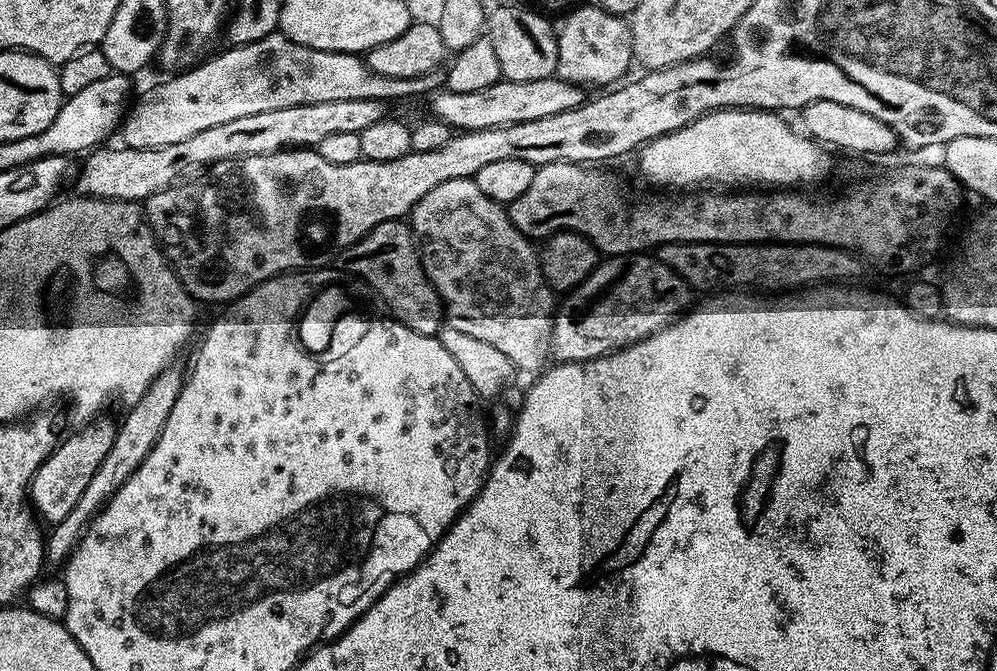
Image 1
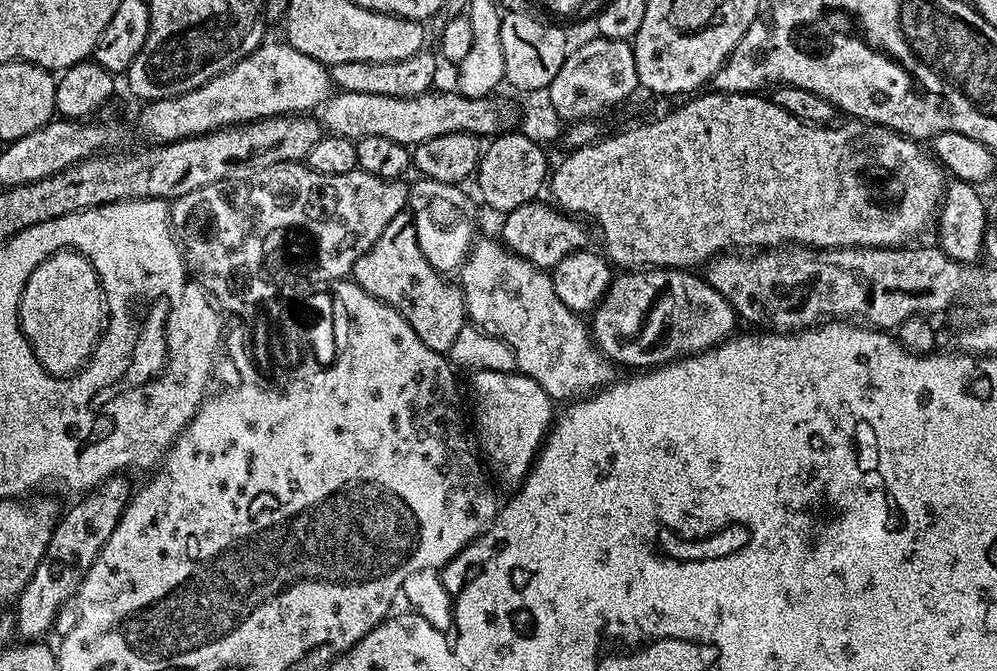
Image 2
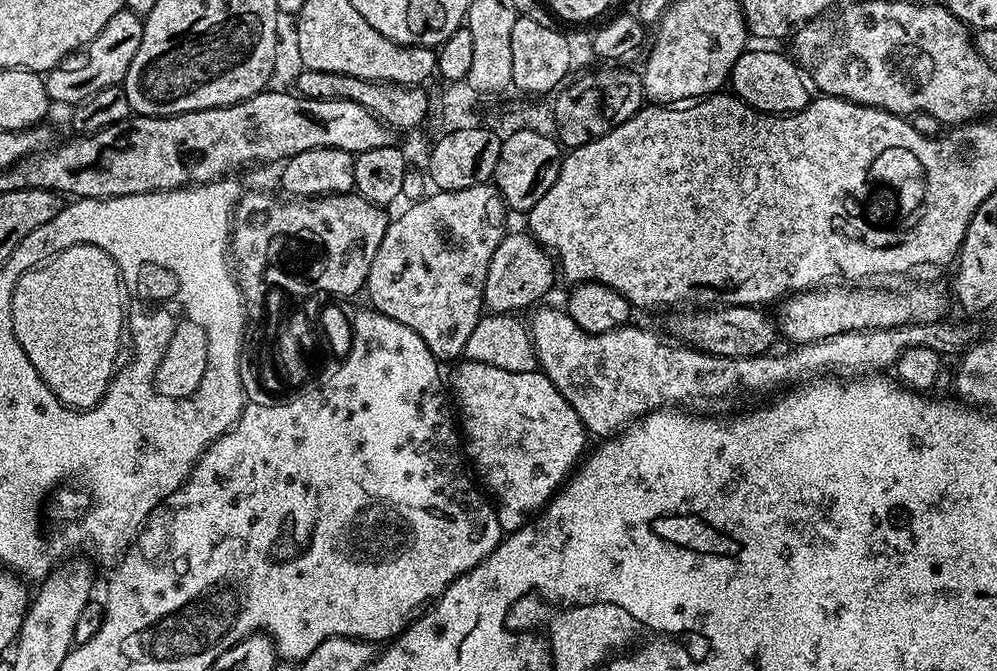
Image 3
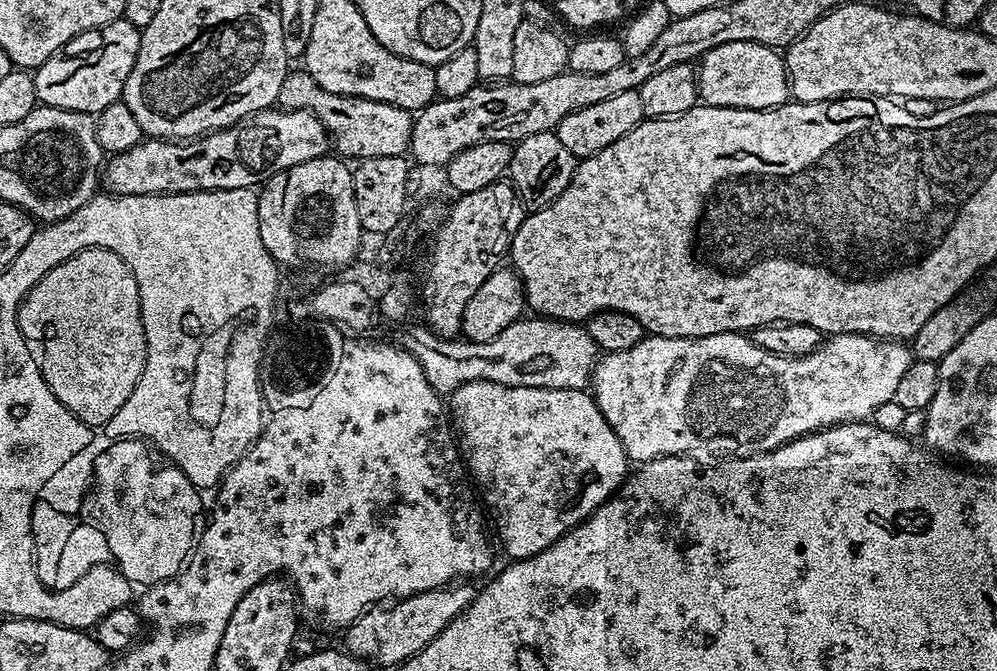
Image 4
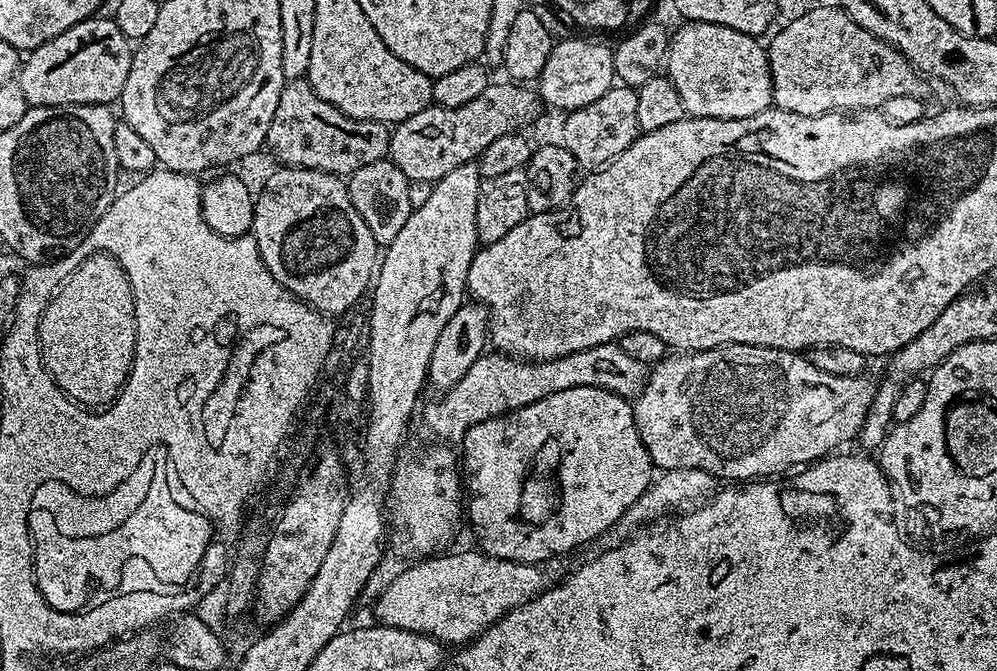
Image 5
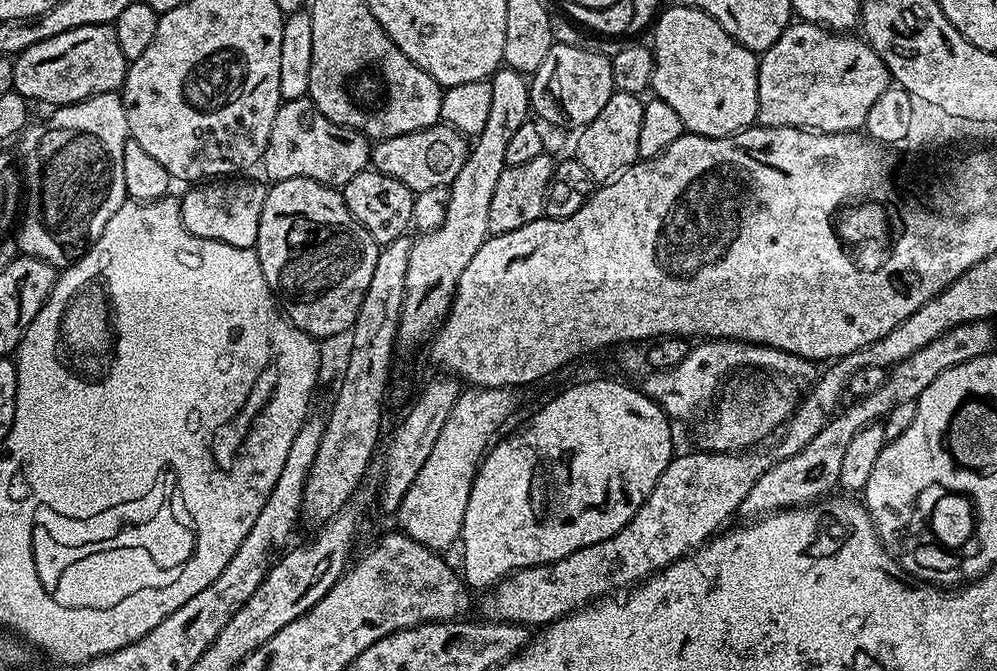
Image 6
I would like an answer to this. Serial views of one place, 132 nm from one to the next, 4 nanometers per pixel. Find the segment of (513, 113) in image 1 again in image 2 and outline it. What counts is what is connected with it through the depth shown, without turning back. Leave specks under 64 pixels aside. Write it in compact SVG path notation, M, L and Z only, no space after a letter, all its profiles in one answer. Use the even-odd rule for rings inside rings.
M435 90L410 98L390 98L386 94L337 91L318 109L318 119L325 133L344 136L347 140L354 141L371 136L390 138L390 142L409 146L421 144L430 138L438 138L442 134L455 132L470 132L481 138L492 138L505 127L503 124L507 116L507 110L492 96L466 98L460 95L459 91Z

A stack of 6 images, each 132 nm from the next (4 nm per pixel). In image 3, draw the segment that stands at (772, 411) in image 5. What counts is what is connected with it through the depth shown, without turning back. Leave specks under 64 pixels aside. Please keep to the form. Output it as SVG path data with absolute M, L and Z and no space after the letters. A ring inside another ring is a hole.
M537 307L531 313L532 320L530 319L532 345L536 351L539 371L548 376L550 382L554 382L554 386L562 394L562 398L566 398L566 402L574 406L578 418L582 418L585 429L593 437L600 436L596 438L611 437L639 420L640 417L650 412L667 409L669 406L679 406L693 414L724 414L720 412L726 411L735 400L742 399L744 392L773 391L772 393L775 393L785 386L795 386L821 374L880 374L891 369L896 359L908 348L926 346L941 354L956 351L959 353L977 343L978 340L976 328L972 324L944 324L945 322L903 324L897 328L875 328L861 332L834 334L830 338L799 345L792 350L796 352L788 352L785 356L765 354L737 358L715 356L709 352L702 352L698 348L689 348L683 342L673 342L667 335L655 336L644 328L632 328L633 326L593 334L579 328L574 318L570 318L563 307L544 307Z

